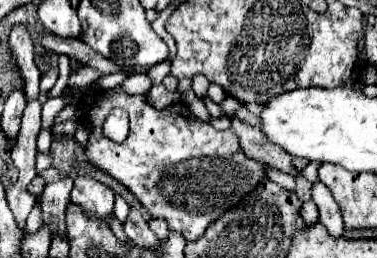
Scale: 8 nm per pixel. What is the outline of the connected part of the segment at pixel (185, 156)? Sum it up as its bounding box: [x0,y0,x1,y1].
[86,88,268,240]

